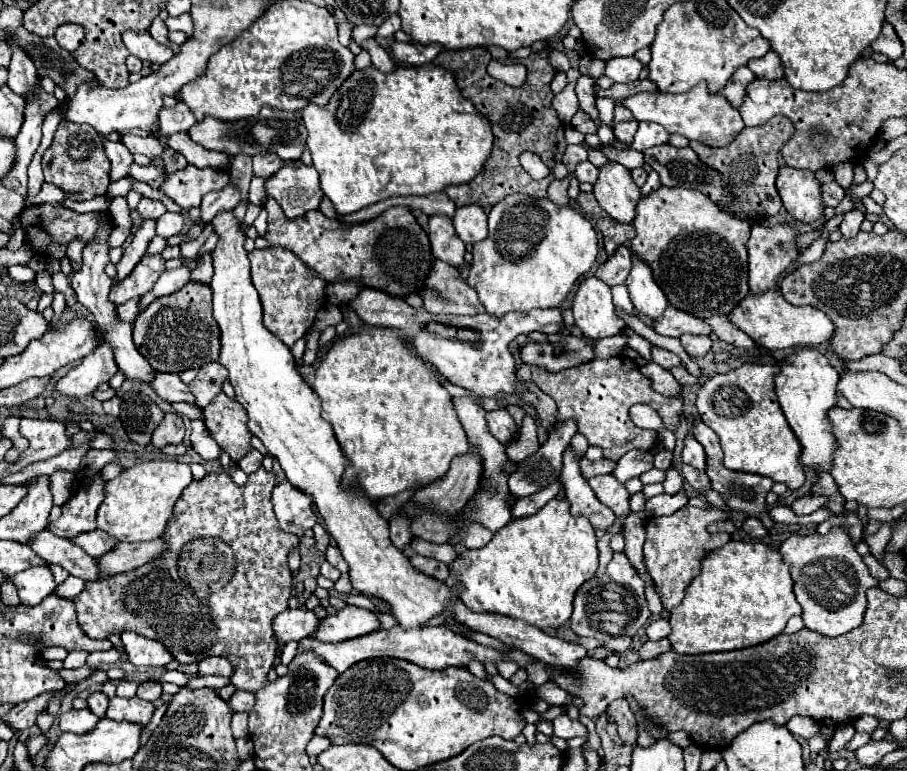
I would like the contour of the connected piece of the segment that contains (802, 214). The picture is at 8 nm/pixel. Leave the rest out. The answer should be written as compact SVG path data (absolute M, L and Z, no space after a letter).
M781 168L777 176L777 190L781 194L785 210L801 222L817 222L823 216L821 210L821 184L809 170Z

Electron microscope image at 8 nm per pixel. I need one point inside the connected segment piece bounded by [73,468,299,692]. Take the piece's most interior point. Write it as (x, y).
(225, 547)

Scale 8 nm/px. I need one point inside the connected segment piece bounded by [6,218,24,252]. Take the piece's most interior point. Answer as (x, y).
(16, 241)

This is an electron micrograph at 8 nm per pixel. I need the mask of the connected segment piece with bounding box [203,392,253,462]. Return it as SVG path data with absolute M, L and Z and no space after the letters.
M225 392L217 394L203 414L207 430L233 462L239 462L253 448L247 418L241 418L241 404L231 400Z

